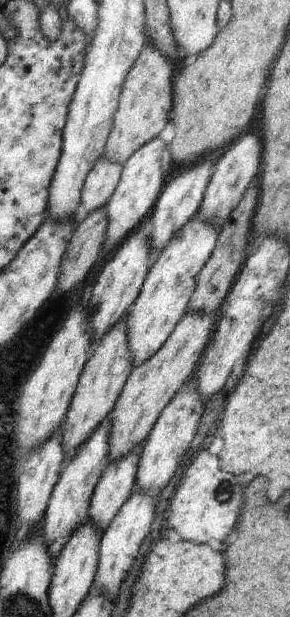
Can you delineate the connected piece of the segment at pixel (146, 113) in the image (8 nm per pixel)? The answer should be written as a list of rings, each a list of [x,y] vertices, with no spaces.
[[[150,41],[144,44],[143,51],[134,60],[122,84],[112,131],[103,152],[110,163],[123,165],[140,147],[156,139],[166,127],[173,109],[172,62]]]

